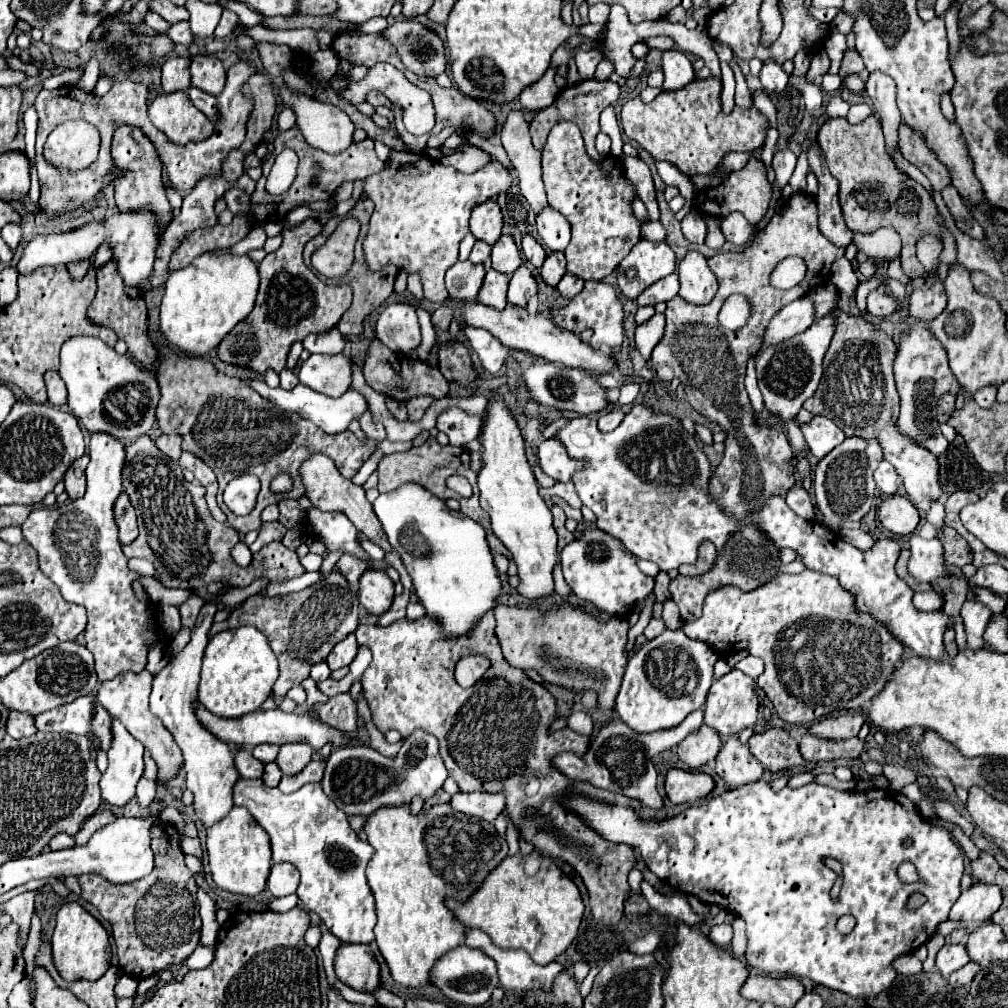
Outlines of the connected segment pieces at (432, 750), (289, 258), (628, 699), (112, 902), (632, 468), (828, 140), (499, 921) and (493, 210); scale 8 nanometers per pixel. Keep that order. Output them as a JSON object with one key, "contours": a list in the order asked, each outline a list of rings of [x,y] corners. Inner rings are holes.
{"contours":[[[[416,730],[408,740],[404,740],[396,758],[386,758],[374,748],[358,744],[334,750],[326,762],[322,788],[326,796],[348,816],[370,816],[384,806],[410,804],[414,796],[420,796],[426,802],[442,788],[446,778],[448,772],[438,754],[436,738]]],[[[306,218],[298,226],[282,230],[282,246],[266,254],[258,264],[260,290],[254,310],[218,346],[218,356],[224,362],[248,366],[260,374],[268,366],[280,372],[286,366],[292,342],[304,340],[308,334],[326,332],[338,324],[352,302],[352,290],[348,286],[324,284],[302,260],[304,244],[320,232],[322,224],[316,218]]],[[[682,628],[664,630],[630,656],[616,696],[618,718],[640,734],[676,728],[690,712],[706,706],[706,694],[714,680],[712,668],[716,660],[718,652],[708,644],[690,640]]],[[[160,822],[152,830],[152,850],[156,856],[154,870],[130,884],[110,884],[96,874],[78,876],[82,898],[92,902],[104,920],[110,922],[118,948],[120,968],[136,978],[148,978],[170,966],[182,964],[200,944],[200,914],[196,900],[196,882],[184,864],[178,830]]],[[[636,404],[636,406],[624,416],[624,420],[620,422],[620,426],[618,426],[616,430],[608,432],[608,434],[604,434],[604,432],[600,432],[600,430],[596,428],[596,420],[594,420],[594,418],[590,418],[590,416],[572,416],[570,424],[564,426],[564,430],[560,430],[556,436],[564,442],[568,454],[570,454],[572,458],[586,458],[586,460],[590,462],[582,472],[576,472],[576,474],[574,474],[572,482],[574,482],[574,486],[576,486],[576,490],[578,490],[580,500],[584,502],[584,506],[588,506],[588,508],[596,514],[598,526],[600,526],[604,532],[610,532],[610,534],[618,536],[618,538],[622,540],[622,544],[624,544],[632,554],[636,554],[638,558],[644,558],[644,560],[650,560],[650,562],[658,564],[660,570],[670,572],[670,570],[678,568],[678,566],[684,564],[684,562],[688,562],[688,564],[696,562],[696,550],[698,550],[698,544],[700,544],[702,540],[710,540],[710,542],[714,542],[714,546],[716,546],[718,550],[722,550],[722,546],[726,544],[726,538],[740,528],[740,522],[734,520],[734,518],[730,518],[730,516],[726,516],[726,514],[722,514],[722,510],[718,508],[718,504],[714,504],[712,498],[708,496],[708,480],[710,480],[710,476],[712,476],[712,472],[710,472],[710,462],[708,462],[708,458],[704,456],[704,452],[698,448],[696,440],[682,428],[680,420],[676,420],[676,418],[672,418],[672,416],[666,416],[666,414],[652,412],[650,408],[646,408],[646,406],[642,406],[642,404]]],[[[868,116],[860,124],[850,124],[846,118],[828,118],[822,124],[822,128],[818,130],[818,144],[824,152],[824,158],[826,158],[826,164],[832,172],[832,176],[840,182],[840,206],[842,206],[842,214],[844,214],[848,228],[850,230],[894,228],[902,238],[900,262],[902,262],[904,274],[908,278],[918,278],[918,276],[928,278],[930,272],[926,268],[922,268],[920,260],[916,258],[916,244],[922,236],[926,236],[926,232],[930,232],[932,236],[938,236],[942,240],[942,224],[938,220],[938,208],[922,184],[914,182],[912,178],[908,178],[904,172],[900,172],[896,168],[896,164],[892,162],[892,158],[886,152],[884,134],[882,134],[882,128],[878,124],[878,118]]],[[[534,850],[534,851],[533,851],[533,852],[532,852],[532,853],[531,853],[531,854],[529,854],[529,855],[527,855],[527,856],[523,856],[523,857],[522,857],[522,856],[520,856],[520,854],[516,854],[516,856],[508,856],[508,858],[504,858],[504,860],[502,860],[502,864],[500,864],[500,866],[498,866],[498,868],[494,868],[494,872],[490,872],[490,874],[488,874],[488,876],[486,876],[486,880],[484,880],[484,884],[482,884],[482,886],[480,886],[480,888],[478,888],[478,890],[476,890],[476,892],[474,892],[474,896],[470,896],[470,898],[468,898],[468,900],[466,900],[466,902],[464,902],[464,904],[462,904],[462,902],[456,902],[456,900],[448,900],[448,902],[446,902],[446,904],[448,904],[448,908],[450,908],[450,910],[452,910],[452,912],[454,912],[454,916],[456,916],[456,918],[458,918],[458,920],[460,920],[460,922],[462,922],[462,924],[466,924],[466,926],[472,926],[472,928],[478,928],[478,930],[482,930],[482,932],[486,932],[486,934],[488,934],[488,936],[490,936],[490,940],[492,940],[492,944],[496,944],[496,946],[498,946],[498,948],[504,948],[504,950],[512,950],[512,948],[524,948],[524,950],[526,950],[526,952],[528,952],[528,954],[530,954],[530,956],[532,956],[532,960],[534,960],[534,962],[536,962],[536,964],[542,964],[542,966],[546,966],[546,964],[550,964],[550,962],[552,962],[552,960],[556,960],[556,956],[560,956],[560,954],[564,954],[564,952],[566,952],[566,950],[568,950],[568,946],[570,946],[570,944],[572,944],[572,942],[574,942],[574,940],[576,940],[576,936],[578,936],[578,928],[580,928],[580,922],[582,922],[582,916],[584,916],[584,900],[582,900],[582,894],[580,894],[580,890],[578,890],[578,886],[576,886],[576,884],[574,884],[574,882],[572,882],[572,880],[570,880],[570,878],[568,878],[568,876],[564,876],[564,874],[562,874],[562,872],[560,872],[560,868],[558,868],[558,866],[556,866],[556,864],[554,864],[554,862],[552,862],[552,860],[550,860],[550,858],[547,858],[547,857],[544,857],[544,856],[543,856],[543,855],[542,855],[542,854],[540,854],[540,853],[538,853],[538,852],[537,852],[537,851],[536,851],[536,850]],[[530,855],[531,855],[531,856],[532,856],[532,855],[538,855],[538,856],[539,856],[539,858],[540,858],[540,867],[539,867],[539,870],[538,870],[538,872],[536,872],[536,874],[534,874],[534,876],[531,876],[531,875],[528,875],[528,874],[527,874],[527,873],[526,873],[526,872],[525,872],[525,869],[524,869],[524,861],[525,861],[525,858],[526,858],[526,857],[528,857],[528,856],[530,856]]],[[[486,200],[472,208],[470,232],[488,244],[494,244],[500,238],[502,230],[502,210],[496,200]]]]}

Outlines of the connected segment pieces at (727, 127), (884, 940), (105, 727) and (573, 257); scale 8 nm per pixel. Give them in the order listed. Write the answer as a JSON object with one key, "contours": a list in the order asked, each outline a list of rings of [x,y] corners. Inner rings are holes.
{"contours":[[[[716,78],[692,80],[682,90],[660,92],[650,104],[644,104],[640,100],[640,96],[636,96],[636,98],[624,102],[622,112],[620,112],[620,120],[622,120],[622,128],[624,128],[628,138],[636,140],[654,158],[674,164],[686,176],[714,172],[718,168],[718,164],[722,162],[722,156],[726,152],[748,152],[748,150],[760,148],[764,138],[766,138],[766,130],[768,130],[766,118],[756,108],[744,110],[744,108],[736,106],[730,114],[722,114],[722,110],[720,110],[720,82]]],[[[758,780],[754,784],[746,784],[746,786],[740,786],[736,790],[728,790],[724,792],[722,796],[718,798],[708,798],[704,804],[700,806],[692,806],[688,808],[686,812],[678,814],[676,818],[670,818],[670,820],[664,820],[664,822],[644,822],[644,820],[638,820],[634,810],[630,808],[618,808],[618,806],[608,806],[608,804],[602,804],[602,802],[596,802],[596,800],[590,800],[590,798],[584,798],[584,796],[566,796],[564,798],[566,806],[570,810],[574,810],[576,814],[580,814],[584,818],[586,824],[590,824],[596,832],[600,832],[600,836],[604,836],[606,840],[612,840],[612,842],[624,842],[624,844],[630,844],[634,848],[640,848],[640,854],[642,858],[646,860],[648,868],[666,884],[670,884],[672,888],[678,888],[682,892],[688,892],[688,894],[696,894],[702,902],[708,902],[708,904],[720,904],[724,906],[726,910],[730,912],[736,912],[738,916],[744,918],[746,922],[746,938],[748,938],[748,950],[746,950],[746,962],[754,968],[758,968],[760,972],[764,974],[788,974],[788,976],[798,976],[798,978],[810,978],[812,982],[816,984],[822,984],[826,988],[832,988],[832,990],[840,990],[844,994],[850,994],[850,996],[872,996],[872,994],[880,994],[886,986],[892,984],[892,980],[896,978],[896,972],[892,968],[892,962],[902,956],[902,954],[908,954],[912,950],[916,950],[918,946],[922,946],[938,928],[940,922],[944,922],[948,918],[948,912],[954,904],[954,900],[960,896],[960,878],[964,874],[964,862],[962,862],[962,852],[960,848],[952,842],[952,836],[948,830],[944,828],[936,828],[932,826],[930,822],[924,822],[924,818],[920,818],[918,814],[918,808],[900,792],[892,792],[892,790],[882,790],[882,788],[872,788],[872,790],[866,790],[866,792],[840,792],[840,790],[834,790],[830,786],[818,786],[818,784],[806,784],[802,788],[782,788],[780,792],[772,792],[770,788],[770,782],[768,780]],[[904,838],[912,838],[912,846],[906,848],[902,846],[902,840]],[[822,856],[830,856],[830,858],[836,858],[840,864],[842,864],[842,874],[836,874],[832,868],[824,866],[822,864]],[[904,860],[910,860],[914,862],[918,874],[920,874],[920,880],[922,882],[914,882],[914,884],[902,884],[896,876],[896,868],[900,862]],[[836,880],[842,880],[842,886],[840,886],[840,894],[838,894],[838,902],[834,902],[830,898],[830,890],[832,886],[836,884]],[[912,892],[922,892],[926,896],[926,902],[914,910],[914,912],[908,912],[906,910],[906,900]],[[842,914],[852,914],[856,918],[856,926],[850,934],[840,934],[836,930],[836,920],[842,916]]],[[[94,702],[94,716],[92,716],[92,734],[100,740],[100,746],[108,750],[112,734],[110,734],[110,714],[102,708],[102,704]]],[[[562,122],[550,130],[548,142],[542,150],[542,180],[544,180],[548,204],[558,212],[562,212],[572,226],[572,240],[566,248],[568,272],[582,280],[606,278],[620,264],[620,260],[632,250],[632,246],[640,240],[640,224],[632,216],[632,198],[636,196],[636,192],[632,182],[626,180],[622,174],[620,158],[604,156],[602,164],[592,162],[584,150],[580,130],[570,122]]]]}

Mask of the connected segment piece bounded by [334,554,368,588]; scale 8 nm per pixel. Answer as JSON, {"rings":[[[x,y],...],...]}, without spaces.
{"rings":[[[344,554],[344,556],[336,562],[336,568],[334,568],[334,570],[342,572],[342,576],[348,580],[350,588],[358,588],[358,580],[360,580],[360,576],[364,574],[366,568],[368,568],[368,562]]]}

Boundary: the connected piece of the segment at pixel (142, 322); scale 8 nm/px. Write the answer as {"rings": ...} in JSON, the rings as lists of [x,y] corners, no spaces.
{"rings":[[[108,262],[104,268],[98,270],[98,284],[108,284],[108,288],[106,286],[100,286],[98,288],[96,298],[92,300],[92,304],[88,308],[90,320],[96,322],[96,324],[100,324],[100,326],[112,328],[116,332],[116,336],[122,342],[126,342],[128,356],[134,362],[138,362],[144,368],[146,366],[152,366],[156,362],[156,358],[158,358],[158,352],[156,352],[156,348],[154,348],[154,344],[152,344],[152,340],[148,336],[148,312],[146,303],[141,297],[142,294],[136,292],[136,290],[130,290],[130,296],[134,296],[134,299],[129,297],[126,288],[124,288],[122,278],[116,272],[114,262]]]}

